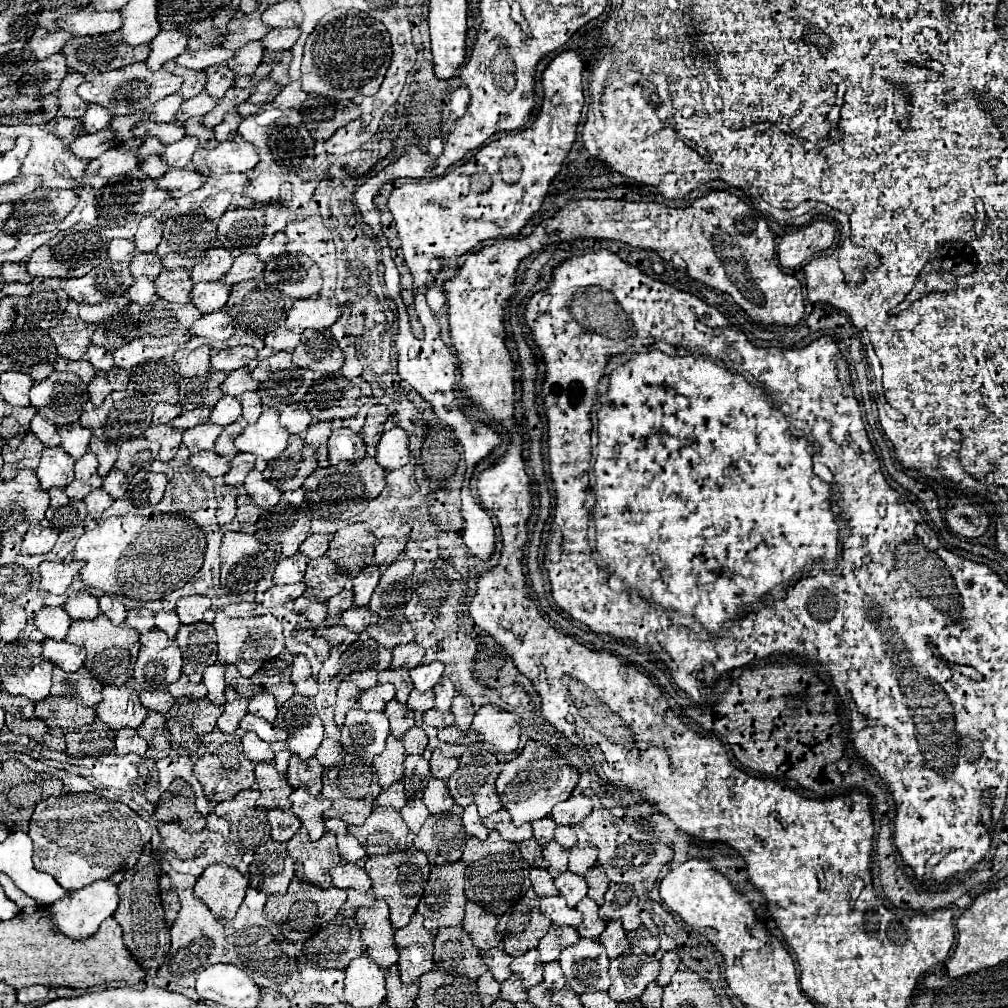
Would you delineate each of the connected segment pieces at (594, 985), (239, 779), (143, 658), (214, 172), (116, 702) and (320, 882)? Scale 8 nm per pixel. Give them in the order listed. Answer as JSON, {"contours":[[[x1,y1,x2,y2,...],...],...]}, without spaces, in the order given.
{"contours":[[[581,938,573,946,567,946,559,956,559,964,569,986,577,994,609,990,611,986,607,974,609,958,597,940]],[[213,730,213,732,205,734,203,746,197,746,197,750,193,750,189,756,195,758,193,774,201,782,205,798,209,800,211,806,215,806,223,800,229,800,229,798,237,796,241,790,247,790,255,784,253,762,249,762,241,750,241,732,223,734,219,730]],[[151,630,139,636,141,648,135,662,133,678,141,690,167,690,181,676,181,650,161,630]],[[245,140,219,142,215,148,199,148,191,158,191,168,201,176,219,178,229,172,249,172,259,162,253,144]],[[129,684,105,686,103,700,97,704,97,718,112,730,139,728,147,716,147,710,139,702,139,694]],[[299,828,299,832,287,842,287,852,293,858,295,876,301,882,321,888,331,886,329,870,341,860,333,832,325,832,317,842,311,842,307,830]]]}

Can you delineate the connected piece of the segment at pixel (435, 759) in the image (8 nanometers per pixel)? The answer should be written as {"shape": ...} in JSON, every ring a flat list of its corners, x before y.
{"shape":[[439,750,433,752,429,764,431,764,431,774,439,780,447,780,457,770,457,758,447,758]]}

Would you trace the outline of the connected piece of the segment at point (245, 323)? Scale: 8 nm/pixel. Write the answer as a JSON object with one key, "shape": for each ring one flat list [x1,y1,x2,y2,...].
{"shape":[[263,272,249,280,249,282,241,282,235,284,235,288,229,294,229,302,225,306,227,314,235,320,235,330,237,332,247,332,247,334,255,334,255,336,265,336,269,330,279,328,279,324,285,320,287,310,291,308,293,300,291,296,279,292,275,286,265,284,263,282]]}

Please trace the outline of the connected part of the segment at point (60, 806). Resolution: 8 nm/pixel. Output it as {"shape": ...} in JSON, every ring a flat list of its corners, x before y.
{"shape":[[67,792,61,796,51,796,35,806,29,822,29,838,33,840,33,862,41,872,51,874,65,890,79,890,95,880,107,880,113,872,129,870,137,864,145,844,151,840,149,822,137,816,129,806,101,798,95,792]]}

